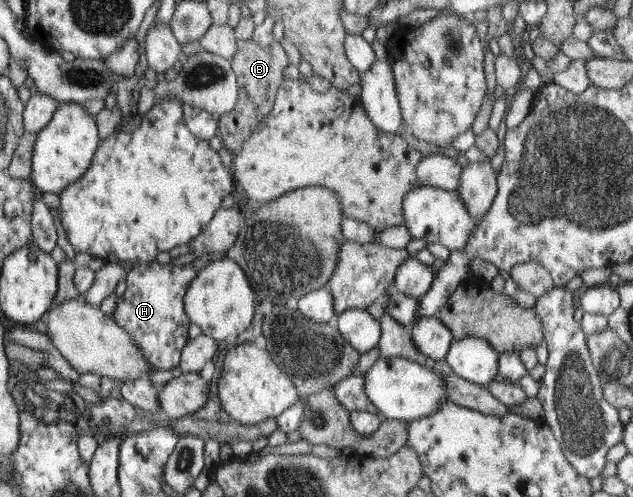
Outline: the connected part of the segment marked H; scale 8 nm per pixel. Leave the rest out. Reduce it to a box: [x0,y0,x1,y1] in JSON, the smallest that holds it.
[111,261,198,370]

